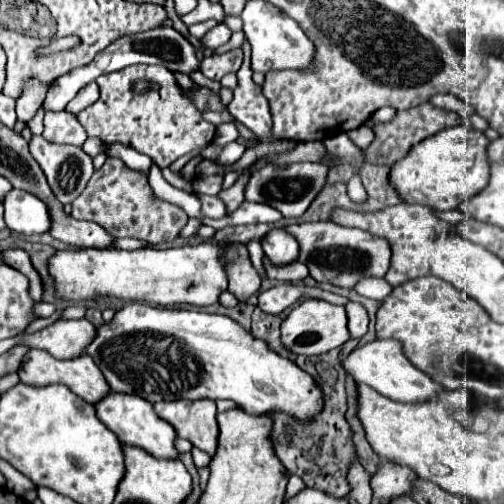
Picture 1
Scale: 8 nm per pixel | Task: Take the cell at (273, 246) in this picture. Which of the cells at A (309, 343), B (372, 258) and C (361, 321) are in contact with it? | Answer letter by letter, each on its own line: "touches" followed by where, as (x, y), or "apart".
A: apart
B: touches (295, 239)
C: apart

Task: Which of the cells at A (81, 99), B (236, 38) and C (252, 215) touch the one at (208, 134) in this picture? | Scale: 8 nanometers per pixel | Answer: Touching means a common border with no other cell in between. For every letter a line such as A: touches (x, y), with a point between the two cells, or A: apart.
A: touches (95, 101)
B: apart
C: apart

